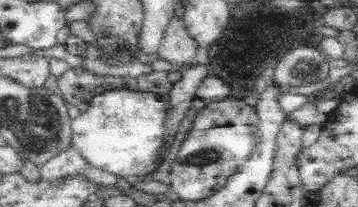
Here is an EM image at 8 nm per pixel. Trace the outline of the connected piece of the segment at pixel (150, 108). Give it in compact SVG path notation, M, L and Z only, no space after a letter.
M114 89L96 95L87 111L71 121L71 145L94 167L116 176L138 177L152 171L156 149L162 145L165 98L154 93L138 93L130 89Z

